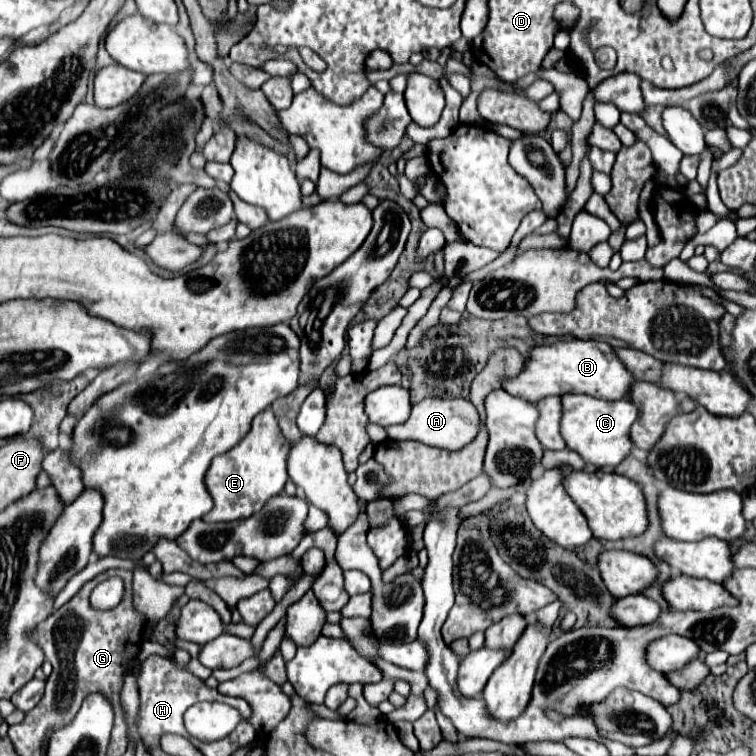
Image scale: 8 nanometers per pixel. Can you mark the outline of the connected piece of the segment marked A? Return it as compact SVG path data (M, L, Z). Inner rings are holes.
M425 398L413 406L413 412L405 424L387 428L391 440L419 440L429 446L445 450L461 450L479 432L479 416L475 406L467 398Z

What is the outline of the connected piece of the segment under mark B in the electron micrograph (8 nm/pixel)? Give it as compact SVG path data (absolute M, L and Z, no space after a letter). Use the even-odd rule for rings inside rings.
M571 340L535 348L521 376L511 378L503 388L527 402L539 402L541 398L563 394L589 394L603 400L621 400L627 398L633 382L633 372L617 358L613 346L597 340Z

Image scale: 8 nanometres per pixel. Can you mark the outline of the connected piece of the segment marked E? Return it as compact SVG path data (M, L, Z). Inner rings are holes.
M271 408L263 410L255 416L251 430L247 436L233 446L229 452L219 454L213 458L205 484L215 502L213 510L203 516L205 522L229 522L229 520L243 520L251 514L259 512L265 502L283 492L287 482L287 468L285 458L289 452L289 442L285 440Z

